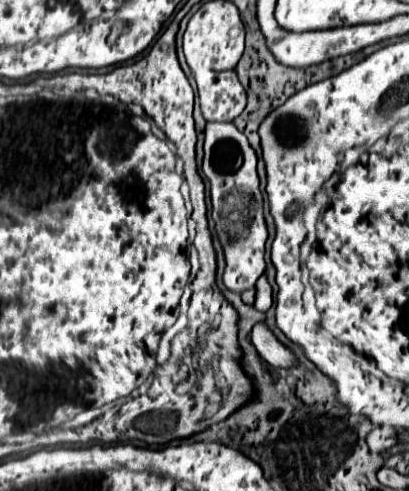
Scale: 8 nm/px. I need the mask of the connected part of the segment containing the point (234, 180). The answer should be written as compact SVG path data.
M207 123L203 173L211 183L213 221L227 257L223 283L231 291L243 293L255 287L257 279L265 271L263 257L269 231L263 219L263 195L259 191L257 155L251 149L245 133L241 133L233 123Z

